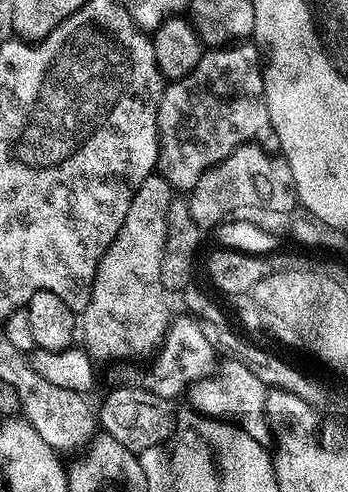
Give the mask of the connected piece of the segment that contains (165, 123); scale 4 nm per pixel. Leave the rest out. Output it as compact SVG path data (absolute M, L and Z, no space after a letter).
M250 44L207 49L192 72L173 79L163 89L158 105L156 170L175 191L189 192L204 172L242 146L253 144L270 154L279 153L264 92L264 58L257 45L246 45Z

